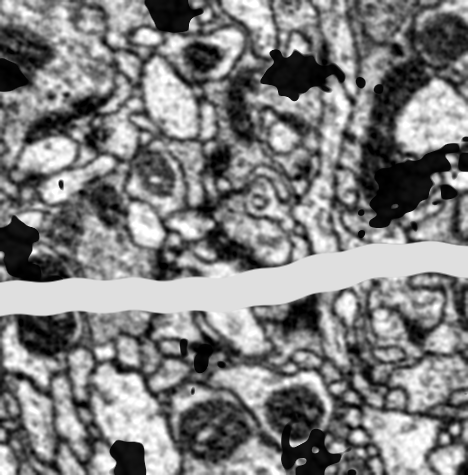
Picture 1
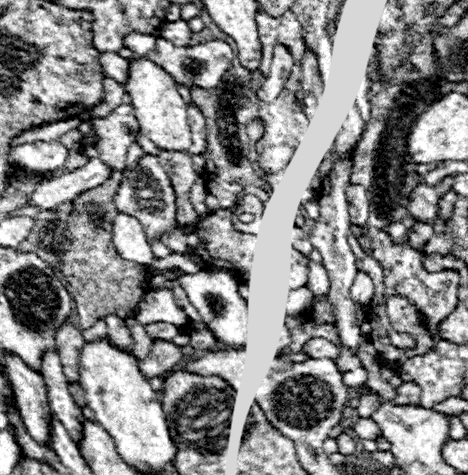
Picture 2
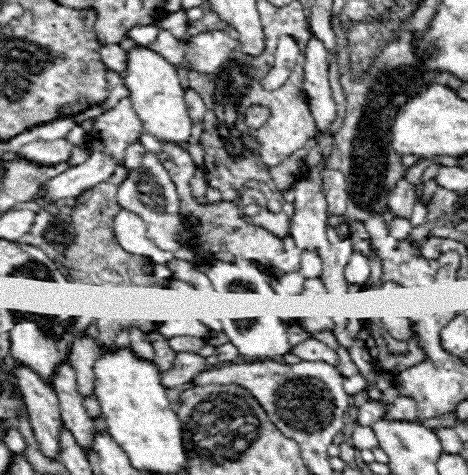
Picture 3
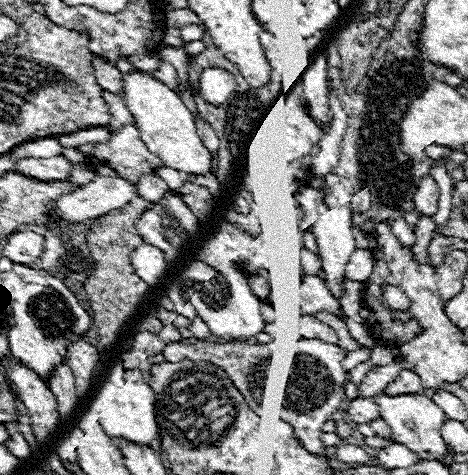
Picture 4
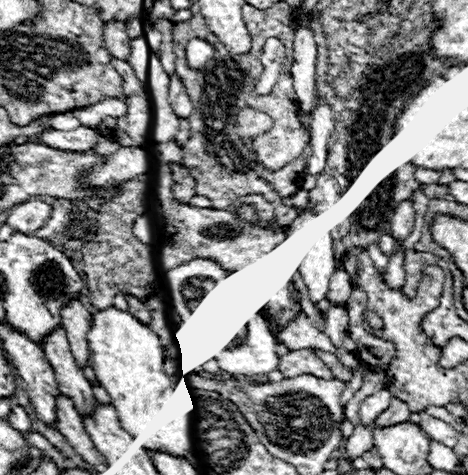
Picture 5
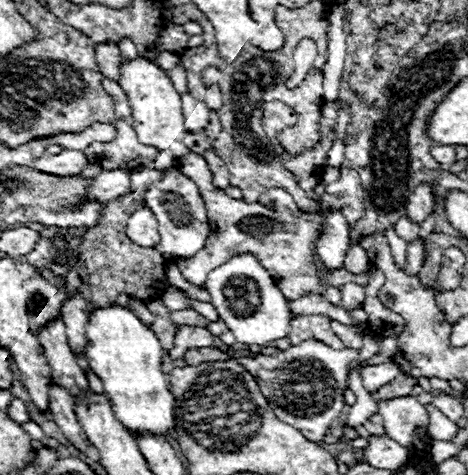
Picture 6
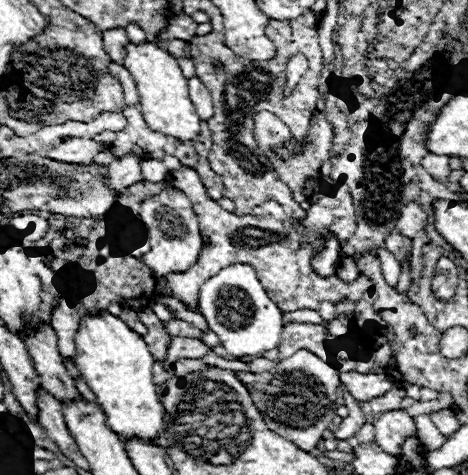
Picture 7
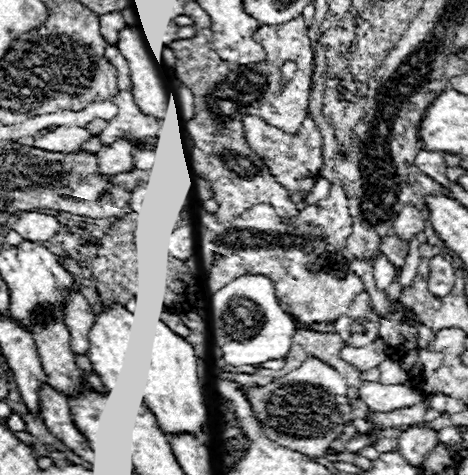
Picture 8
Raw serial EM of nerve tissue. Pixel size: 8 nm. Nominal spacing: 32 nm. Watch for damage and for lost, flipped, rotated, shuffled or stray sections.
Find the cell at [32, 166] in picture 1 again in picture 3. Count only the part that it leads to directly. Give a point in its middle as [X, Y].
[46, 153]

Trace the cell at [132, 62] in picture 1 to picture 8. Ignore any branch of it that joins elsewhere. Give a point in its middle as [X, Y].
[111, 25]

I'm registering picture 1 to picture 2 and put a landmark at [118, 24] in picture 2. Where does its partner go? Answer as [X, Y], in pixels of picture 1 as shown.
[130, 19]

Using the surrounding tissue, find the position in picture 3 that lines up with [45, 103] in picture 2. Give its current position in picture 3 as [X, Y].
[50, 103]

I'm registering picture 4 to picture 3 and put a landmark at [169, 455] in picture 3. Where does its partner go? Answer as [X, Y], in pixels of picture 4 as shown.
[145, 431]

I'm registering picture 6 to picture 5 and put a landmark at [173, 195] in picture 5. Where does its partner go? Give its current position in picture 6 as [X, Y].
[210, 186]

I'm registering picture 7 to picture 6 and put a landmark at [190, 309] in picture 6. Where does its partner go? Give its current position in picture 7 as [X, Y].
[182, 321]

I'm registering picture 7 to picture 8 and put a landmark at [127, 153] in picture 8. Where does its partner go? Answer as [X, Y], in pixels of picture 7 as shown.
[138, 166]

